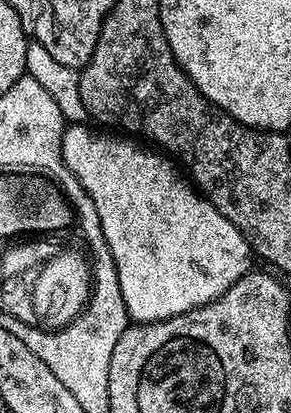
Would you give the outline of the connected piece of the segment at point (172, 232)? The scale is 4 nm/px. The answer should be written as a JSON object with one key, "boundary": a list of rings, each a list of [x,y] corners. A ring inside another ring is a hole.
{"boundary":[[[89,125],[66,126],[65,136],[62,139],[61,153],[65,156],[65,166],[68,167],[70,176],[74,180],[77,178],[82,183],[84,192],[90,196],[92,205],[96,209],[96,222],[102,227],[106,243],[110,246],[111,255],[113,255],[115,265],[118,267],[119,286],[122,289],[123,299],[129,310],[130,320],[152,322],[155,319],[167,319],[171,316],[181,315],[192,308],[200,307],[211,299],[216,299],[221,292],[226,291],[235,281],[242,279],[251,270],[251,263],[249,263],[249,259],[251,260],[251,248],[243,237],[243,233],[239,233],[239,229],[235,229],[235,225],[231,225],[231,221],[227,221],[227,217],[223,217],[223,213],[219,213],[219,209],[215,209],[215,205],[211,205],[211,201],[205,198],[197,190],[196,186],[164,154],[158,153],[156,150],[153,150],[154,152],[144,151],[140,147],[142,144],[132,138],[122,137],[117,133],[100,135],[99,132],[92,131],[91,128],[92,126]]]}

